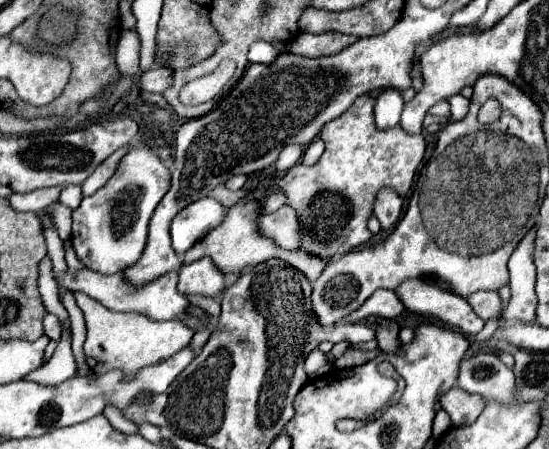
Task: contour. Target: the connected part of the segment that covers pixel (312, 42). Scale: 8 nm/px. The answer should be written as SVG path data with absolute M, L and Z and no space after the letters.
M298 33L294 41L288 43L288 51L294 55L304 57L322 57L322 55L334 55L342 51L346 45L354 43L358 37L344 35L344 33L324 33L324 35L312 35L312 33Z

